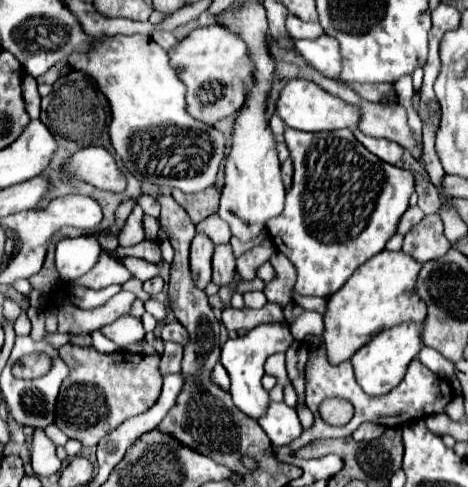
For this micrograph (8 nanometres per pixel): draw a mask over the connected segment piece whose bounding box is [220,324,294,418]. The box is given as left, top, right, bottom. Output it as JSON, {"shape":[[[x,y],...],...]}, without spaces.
{"shape":[[[260,324],[252,330],[248,330],[246,336],[226,340],[226,344],[222,346],[220,362],[228,370],[230,380],[232,380],[232,386],[230,386],[232,400],[244,414],[248,414],[252,418],[258,418],[260,414],[264,414],[264,404],[268,404],[268,392],[262,388],[264,362],[270,354],[286,352],[292,346],[292,342],[294,342],[294,338],[292,338],[288,326],[282,326],[282,324]]]}

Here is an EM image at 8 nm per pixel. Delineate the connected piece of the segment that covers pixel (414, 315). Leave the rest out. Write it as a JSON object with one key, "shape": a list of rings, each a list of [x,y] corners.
{"shape":[[[382,250],[380,254],[364,262],[364,266],[356,268],[352,278],[332,298],[328,298],[328,308],[324,314],[326,330],[322,344],[326,346],[326,354],[332,364],[340,364],[352,358],[358,348],[362,348],[366,342],[372,340],[372,336],[386,328],[410,320],[422,322],[426,318],[426,304],[416,292],[420,270],[422,264],[404,250]]]}

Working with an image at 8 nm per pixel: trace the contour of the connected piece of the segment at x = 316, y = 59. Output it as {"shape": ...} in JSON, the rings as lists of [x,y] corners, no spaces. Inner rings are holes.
{"shape":[[[322,34],[314,40],[296,40],[296,50],[308,58],[308,64],[312,64],[320,74],[340,80],[340,48],[336,46],[336,40]]]}

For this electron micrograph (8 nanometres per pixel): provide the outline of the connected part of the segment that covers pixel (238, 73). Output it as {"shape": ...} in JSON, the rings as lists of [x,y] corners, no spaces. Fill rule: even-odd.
{"shape":[[[218,24],[196,28],[174,50],[170,50],[170,58],[172,66],[178,68],[180,80],[188,88],[186,102],[188,112],[194,118],[214,124],[244,106],[244,100],[252,90],[256,68],[248,56],[246,42],[238,34]]]}

